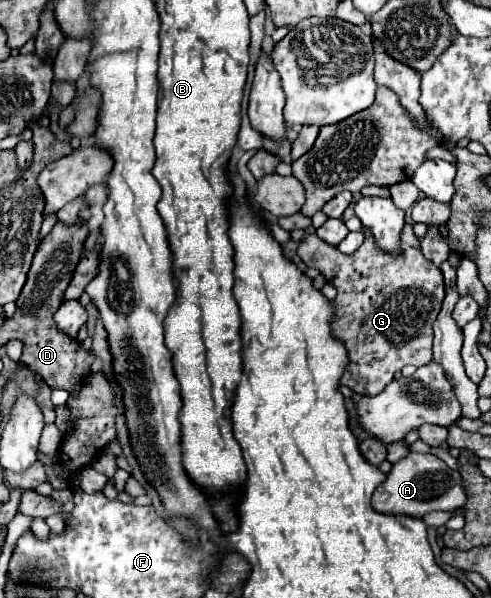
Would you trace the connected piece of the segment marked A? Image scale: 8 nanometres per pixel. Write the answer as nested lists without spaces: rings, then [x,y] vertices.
[[[410,452],[406,458],[396,462],[386,476],[384,484],[372,496],[372,508],[376,512],[394,514],[394,516],[412,516],[422,518],[426,512],[444,510],[454,512],[466,502],[466,494],[460,482],[460,474],[448,468],[440,458],[432,454]]]

